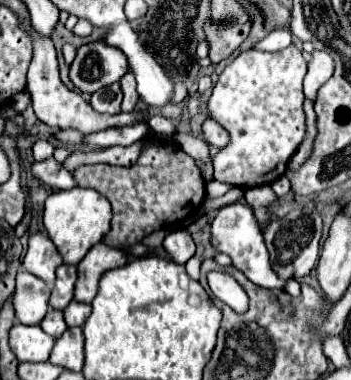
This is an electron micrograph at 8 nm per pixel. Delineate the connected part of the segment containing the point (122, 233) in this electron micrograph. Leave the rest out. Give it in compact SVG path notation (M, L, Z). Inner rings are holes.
M154 137L144 139L146 145L142 147L138 161L130 167L98 163L82 165L74 171L80 187L94 187L112 205L112 229L104 239L104 243L110 247L140 243L152 231L192 217L204 201L206 181L200 175L194 159L174 143L154 143L152 139Z

